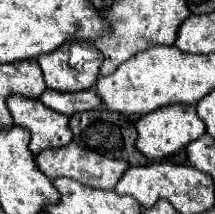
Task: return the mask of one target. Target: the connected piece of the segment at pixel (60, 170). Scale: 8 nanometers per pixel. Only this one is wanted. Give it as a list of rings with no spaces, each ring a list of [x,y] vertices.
[[[70,143],[60,149],[46,149],[44,153],[38,153],[36,165],[44,175],[48,175],[48,179],[70,177],[70,179],[76,179],[76,181],[80,181],[88,187],[94,187],[94,189],[114,189],[114,185],[120,181],[120,177],[128,169],[128,161],[108,159],[108,157],[104,157],[92,149],[86,149],[78,143]]]

